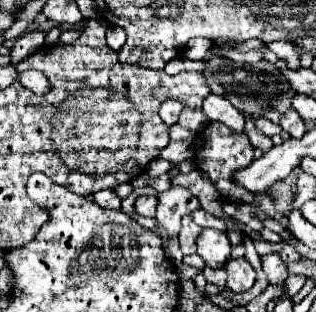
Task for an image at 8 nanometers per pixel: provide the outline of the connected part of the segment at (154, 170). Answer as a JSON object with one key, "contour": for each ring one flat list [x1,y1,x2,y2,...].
{"contour":[[157,157,157,159,153,159,153,161,151,161,151,165,149,165,147,173,149,173,151,177,159,177,161,173,167,173,171,167,173,167,173,163,169,163,169,161,165,161,165,159]]}

